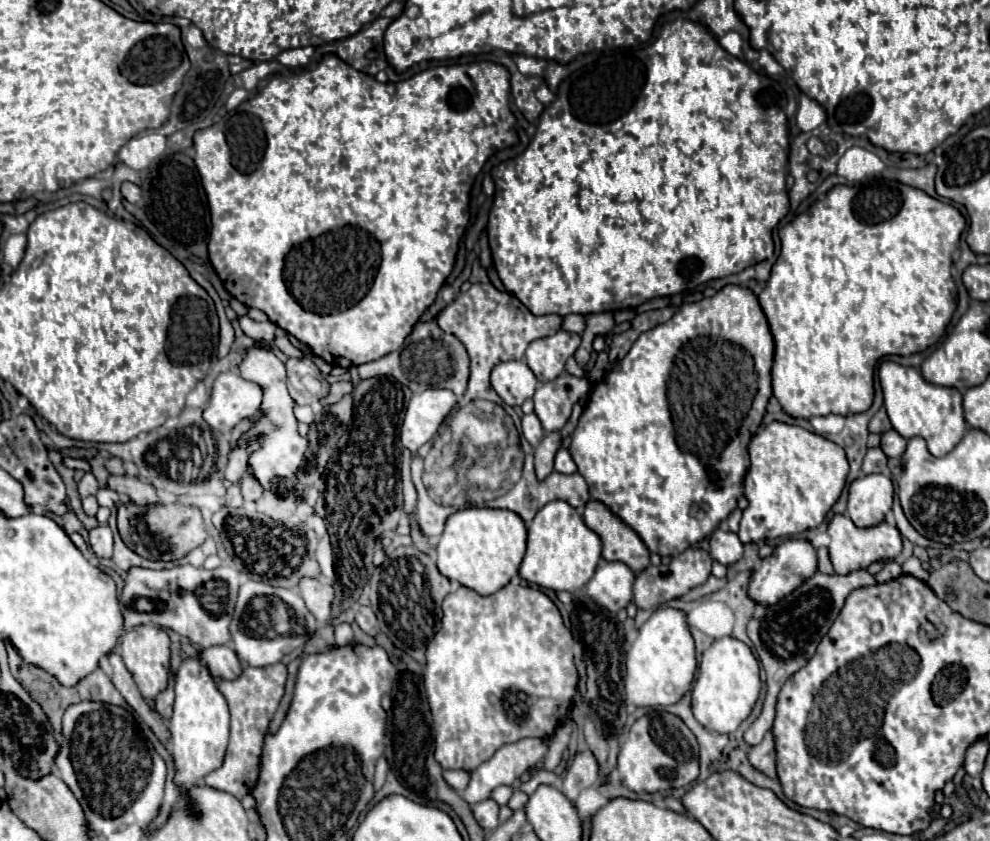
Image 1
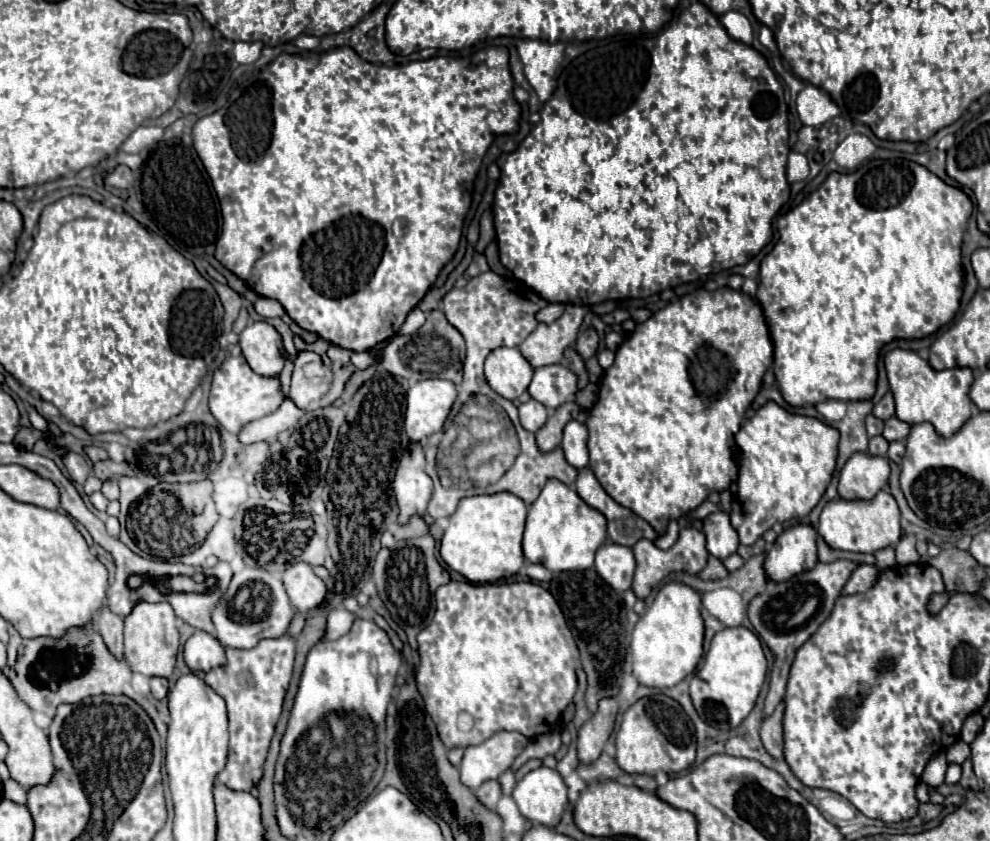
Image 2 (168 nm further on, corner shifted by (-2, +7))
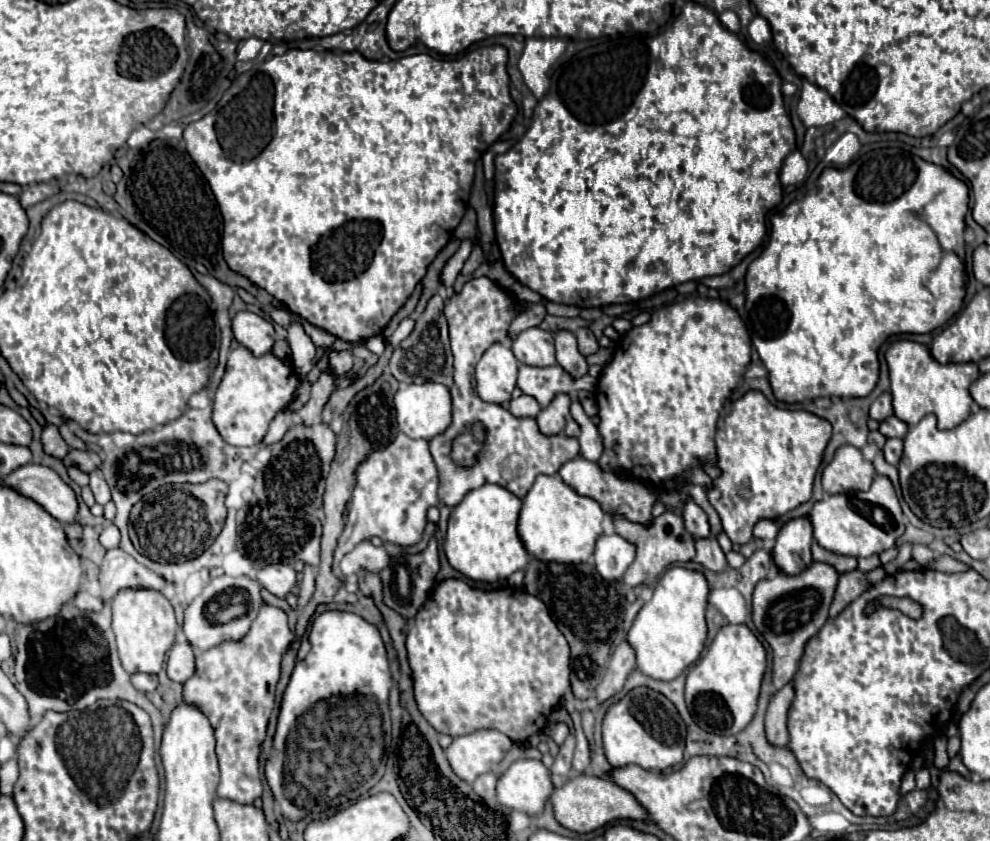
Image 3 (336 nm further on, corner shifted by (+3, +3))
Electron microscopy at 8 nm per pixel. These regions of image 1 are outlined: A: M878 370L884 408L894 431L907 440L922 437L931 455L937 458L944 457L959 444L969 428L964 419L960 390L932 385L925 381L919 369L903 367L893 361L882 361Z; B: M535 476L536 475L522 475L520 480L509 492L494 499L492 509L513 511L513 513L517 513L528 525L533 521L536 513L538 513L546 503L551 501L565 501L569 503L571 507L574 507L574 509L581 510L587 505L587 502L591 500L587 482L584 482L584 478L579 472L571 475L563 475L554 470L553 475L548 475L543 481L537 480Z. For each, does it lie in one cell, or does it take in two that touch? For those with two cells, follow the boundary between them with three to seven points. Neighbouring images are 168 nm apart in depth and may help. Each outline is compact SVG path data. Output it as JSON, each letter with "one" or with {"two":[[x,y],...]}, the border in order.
{"A":"one","B":"one"}

